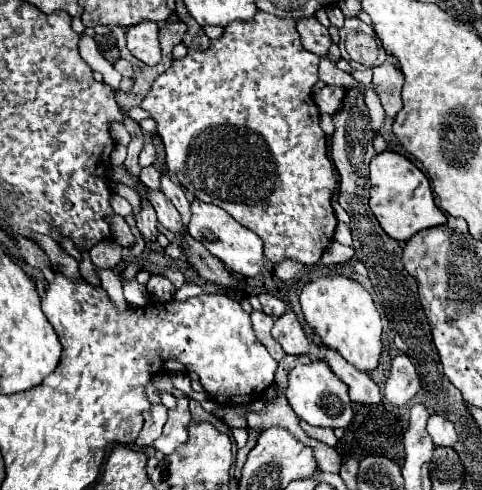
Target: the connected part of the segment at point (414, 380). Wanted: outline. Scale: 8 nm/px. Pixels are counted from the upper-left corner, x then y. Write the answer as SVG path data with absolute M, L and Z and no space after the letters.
M400 354L392 360L390 376L384 386L384 398L392 408L404 408L420 390L420 380L416 368L412 366L406 354Z

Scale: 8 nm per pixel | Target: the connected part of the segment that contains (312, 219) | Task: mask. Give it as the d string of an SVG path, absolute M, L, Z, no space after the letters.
M258 12L248 22L232 22L232 26L226 26L224 36L220 40L212 40L212 44L206 52L190 50L186 58L174 60L172 66L154 80L148 98L144 98L144 102L140 104L158 122L158 134L160 134L164 148L166 148L166 166L168 166L170 176L178 178L178 182L188 192L192 192L198 200L224 208L240 224L254 230L264 242L266 260L274 262L274 264L278 264L286 258L298 260L306 266L316 264L326 250L324 244L330 246L336 224L338 224L338 220L334 216L334 208L332 208L332 192L338 188L338 178L336 178L332 160L328 158L328 140L324 140L324 132L320 128L320 110L314 104L314 92L312 92L314 84L318 82L318 60L320 58L316 58L316 54L304 50L304 46L300 42L300 34L296 30L296 20L276 18L272 14Z

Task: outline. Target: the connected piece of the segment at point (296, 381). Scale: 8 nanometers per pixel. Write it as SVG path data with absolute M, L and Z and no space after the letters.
M312 362L308 366L296 366L288 376L286 398L298 418L306 420L312 426L328 426L328 428L346 428L352 420L352 402L348 398L348 388L340 378L336 378L326 362Z

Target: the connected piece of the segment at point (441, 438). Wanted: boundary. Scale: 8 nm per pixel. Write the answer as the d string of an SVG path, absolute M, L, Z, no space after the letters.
M432 414L428 420L428 434L436 442L436 446L454 446L458 442L456 428L450 420L446 420L440 414Z

